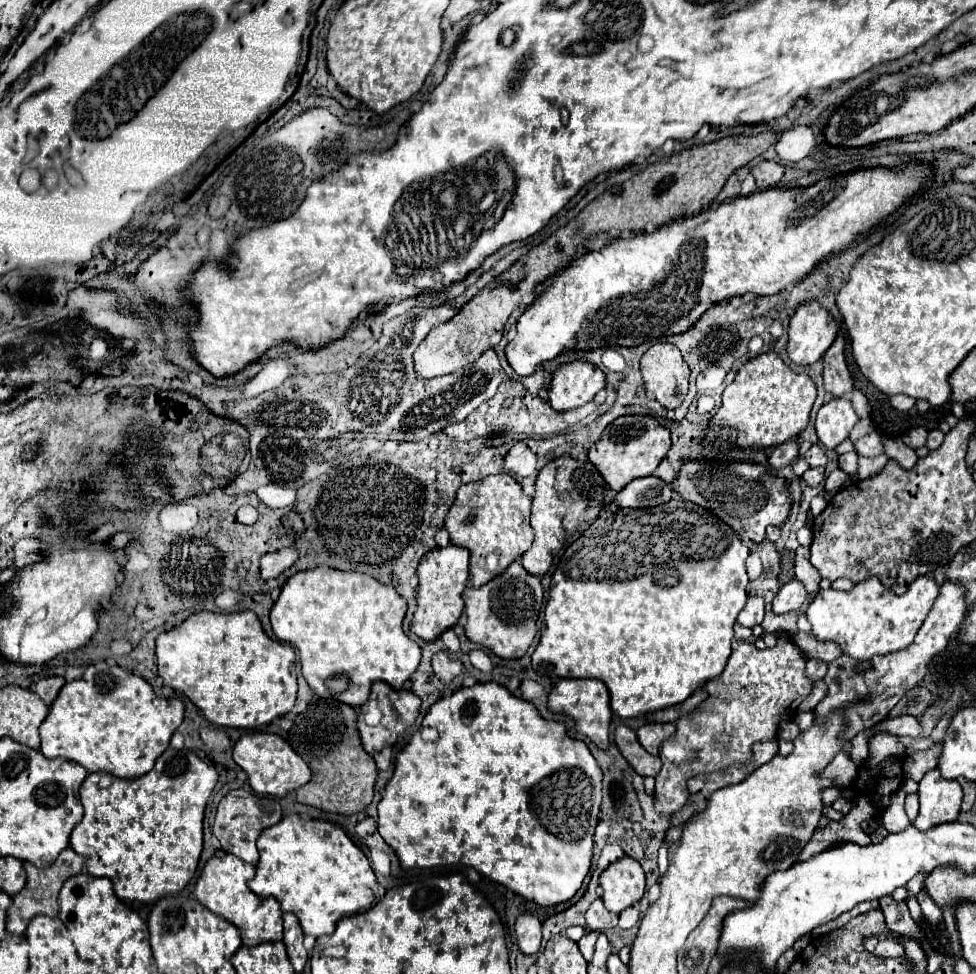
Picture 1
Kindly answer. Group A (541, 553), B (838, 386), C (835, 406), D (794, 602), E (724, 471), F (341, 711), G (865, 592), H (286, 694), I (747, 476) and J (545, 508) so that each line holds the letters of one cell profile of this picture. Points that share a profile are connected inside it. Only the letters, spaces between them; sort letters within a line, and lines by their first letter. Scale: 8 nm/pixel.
A J
B
C
D
E I
F
G
H

